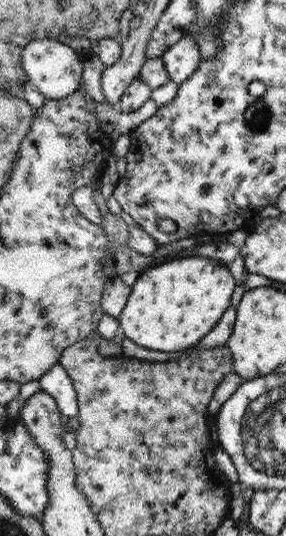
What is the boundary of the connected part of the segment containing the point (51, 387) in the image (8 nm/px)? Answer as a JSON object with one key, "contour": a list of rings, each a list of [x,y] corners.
{"contour":[[[60,364],[48,370],[38,380],[40,391],[45,391],[57,400],[57,407],[60,408],[63,418],[78,416],[79,404],[72,379],[64,371]]]}

